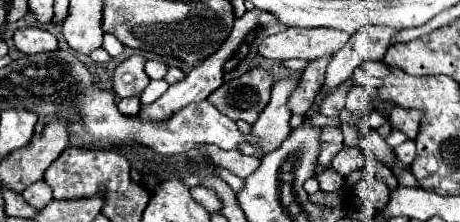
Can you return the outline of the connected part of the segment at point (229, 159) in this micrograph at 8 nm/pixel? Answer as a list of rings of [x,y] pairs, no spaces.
[[[199,146],[199,150],[203,150],[215,162],[215,166],[227,168],[229,172],[237,174],[243,180],[249,174],[253,174],[257,170],[257,166],[261,164],[257,158],[249,158],[249,156],[241,154],[239,150],[221,150],[217,146]]]

